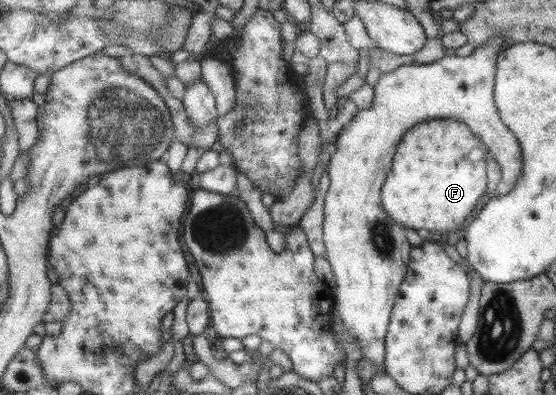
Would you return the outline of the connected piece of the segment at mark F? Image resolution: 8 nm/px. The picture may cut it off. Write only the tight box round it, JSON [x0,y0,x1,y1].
[380,119,486,237]

